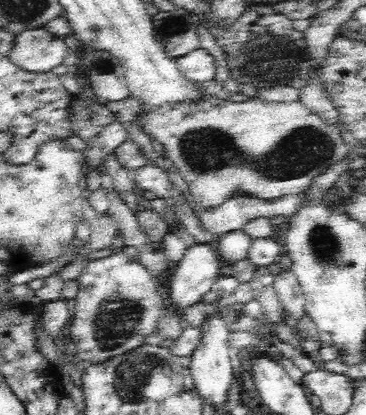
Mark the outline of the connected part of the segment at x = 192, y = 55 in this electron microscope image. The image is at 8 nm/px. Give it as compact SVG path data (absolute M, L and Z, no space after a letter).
M199 48L175 60L180 75L190 82L210 82L215 80L215 58Z

